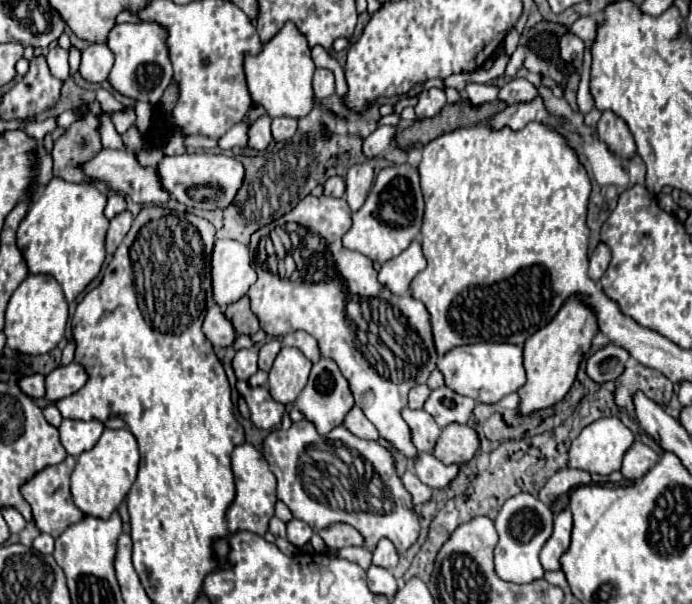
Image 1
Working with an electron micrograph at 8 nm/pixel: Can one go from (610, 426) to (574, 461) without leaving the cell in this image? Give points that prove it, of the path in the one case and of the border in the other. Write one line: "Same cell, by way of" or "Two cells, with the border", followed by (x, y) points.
Same cell, by way of (590, 444)

